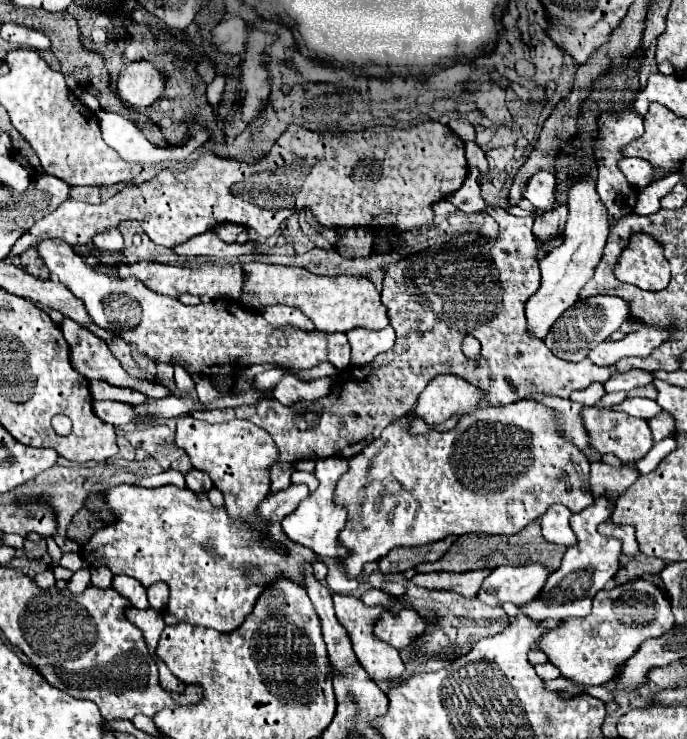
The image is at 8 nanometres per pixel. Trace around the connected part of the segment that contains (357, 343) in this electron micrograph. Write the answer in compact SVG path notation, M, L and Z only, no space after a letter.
M386 326L382 330L370 328L352 328L346 332L352 346L352 366L364 366L372 362L372 358L384 350L394 346L394 328Z

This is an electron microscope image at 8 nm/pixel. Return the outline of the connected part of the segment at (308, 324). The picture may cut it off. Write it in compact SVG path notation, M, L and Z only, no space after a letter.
M266 306L262 308L262 316L272 324L272 326L284 326L284 324L294 324L304 330L312 330L314 324L308 316L304 316L300 310L290 308L290 306Z

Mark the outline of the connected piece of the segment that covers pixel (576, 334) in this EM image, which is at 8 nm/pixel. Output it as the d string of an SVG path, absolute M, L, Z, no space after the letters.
M594 296L586 302L578 302L552 326L548 332L548 338L544 338L544 344L550 348L550 352L562 360L568 362L580 362L588 356L590 348L594 344L604 342L616 328L622 326L622 322L628 318L628 304L622 298L616 296Z

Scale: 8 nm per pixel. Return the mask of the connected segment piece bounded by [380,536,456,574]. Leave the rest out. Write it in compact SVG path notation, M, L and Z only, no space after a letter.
M456 536L446 538L444 542L434 542L428 546L412 546L412 548L396 548L386 558L380 560L380 570L386 572L404 572L408 568L418 566L420 562L436 562L440 560L448 548L456 542Z

